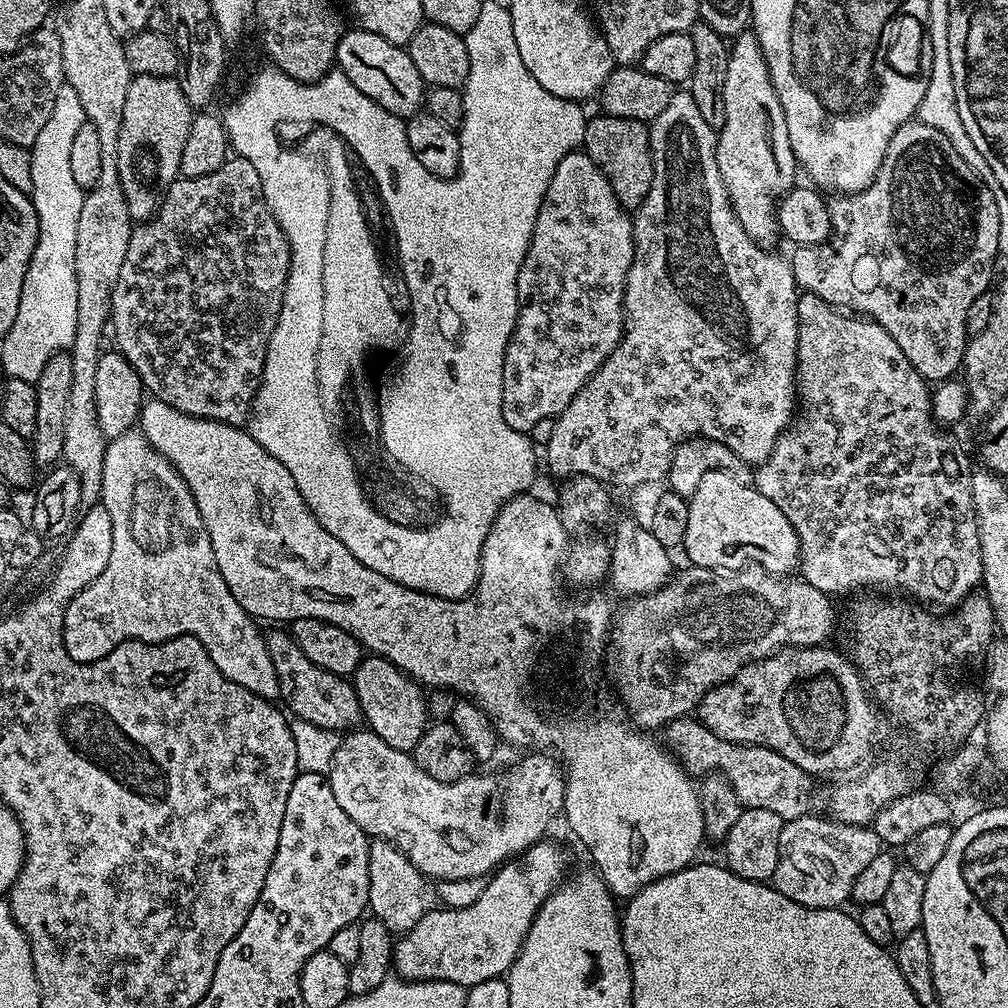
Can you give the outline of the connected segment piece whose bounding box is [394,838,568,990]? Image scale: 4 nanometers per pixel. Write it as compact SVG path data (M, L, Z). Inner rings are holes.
M545 838L539 840L537 844L532 844L519 858L513 858L506 864L500 865L495 872L491 873L488 885L481 890L476 896L476 901L473 904L468 904L465 908L436 908L433 910L425 911L422 918L418 918L418 922L410 929L409 932L403 933L395 941L394 944L394 968L397 973L405 980L419 980L421 982L426 980L449 980L454 982L460 988L465 990L472 988L478 982L486 982L487 980L495 980L497 978L503 977L507 973L508 969L511 968L513 962L516 960L516 956L520 952L520 947L522 942L526 938L526 934L530 930L530 926L534 922L534 918L538 914L538 910L544 904L544 899L548 897L551 892L556 891L558 885L565 879L566 871L568 868L568 860L564 857L564 852L555 844L551 838Z

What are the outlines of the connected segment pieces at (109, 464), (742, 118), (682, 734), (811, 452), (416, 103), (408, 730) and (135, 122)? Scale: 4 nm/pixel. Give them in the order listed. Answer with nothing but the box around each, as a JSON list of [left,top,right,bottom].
[[64,430,280,701],[716,30,798,246],[662,718,813,820],[754,292,984,610],[335,26,426,118],[351,654,430,753],[118,75,193,221]]

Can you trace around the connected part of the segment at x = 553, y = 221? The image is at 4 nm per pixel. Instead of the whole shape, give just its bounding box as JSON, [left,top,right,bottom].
[502,152,634,434]

